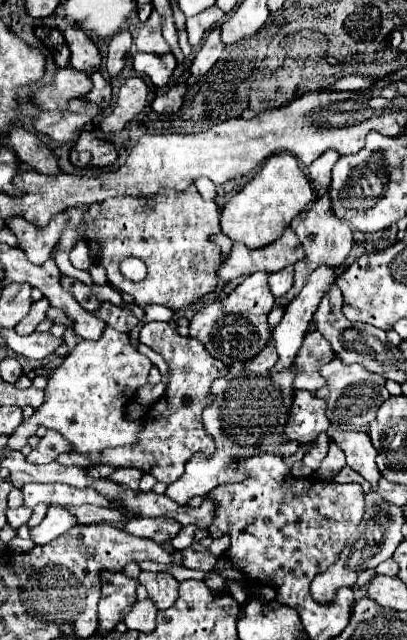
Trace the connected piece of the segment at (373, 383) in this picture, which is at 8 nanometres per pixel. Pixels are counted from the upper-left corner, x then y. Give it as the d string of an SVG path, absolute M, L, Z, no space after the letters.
M334 358L326 366L322 366L322 374L324 374L328 386L324 390L316 392L316 396L324 398L328 402L326 412L332 422L366 426L376 416L380 404L384 404L384 400L388 400L388 396L390 396L388 390L384 388L386 382L378 374L366 370L360 364L344 364L344 362L340 362L340 358Z

